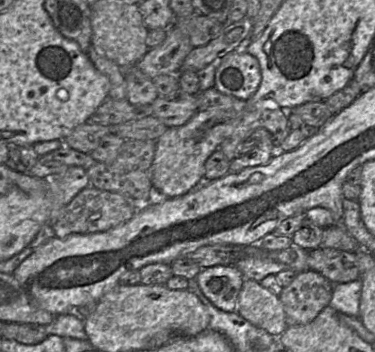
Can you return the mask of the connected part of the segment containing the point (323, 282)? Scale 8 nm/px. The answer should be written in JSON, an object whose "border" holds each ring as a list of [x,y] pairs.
{"border":[[[307,270],[295,275],[294,280],[283,287],[278,296],[287,326],[312,322],[332,298],[333,284],[320,273]]]}

